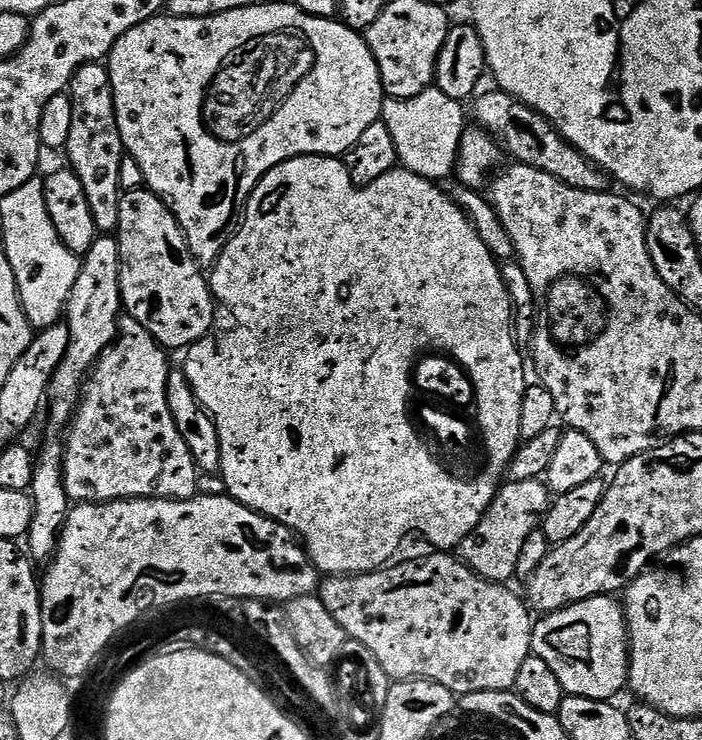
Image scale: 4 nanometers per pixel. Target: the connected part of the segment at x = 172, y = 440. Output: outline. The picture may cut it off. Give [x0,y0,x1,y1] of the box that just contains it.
[64,323,197,504]

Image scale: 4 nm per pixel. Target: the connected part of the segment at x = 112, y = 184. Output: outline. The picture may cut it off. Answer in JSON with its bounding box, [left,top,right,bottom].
[66,63,126,234]

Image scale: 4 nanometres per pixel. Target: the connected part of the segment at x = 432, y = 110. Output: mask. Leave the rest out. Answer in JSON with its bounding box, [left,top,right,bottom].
[381,86,466,182]

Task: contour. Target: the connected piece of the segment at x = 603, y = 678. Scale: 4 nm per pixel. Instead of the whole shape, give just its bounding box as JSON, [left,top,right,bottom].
[532,595,629,701]

